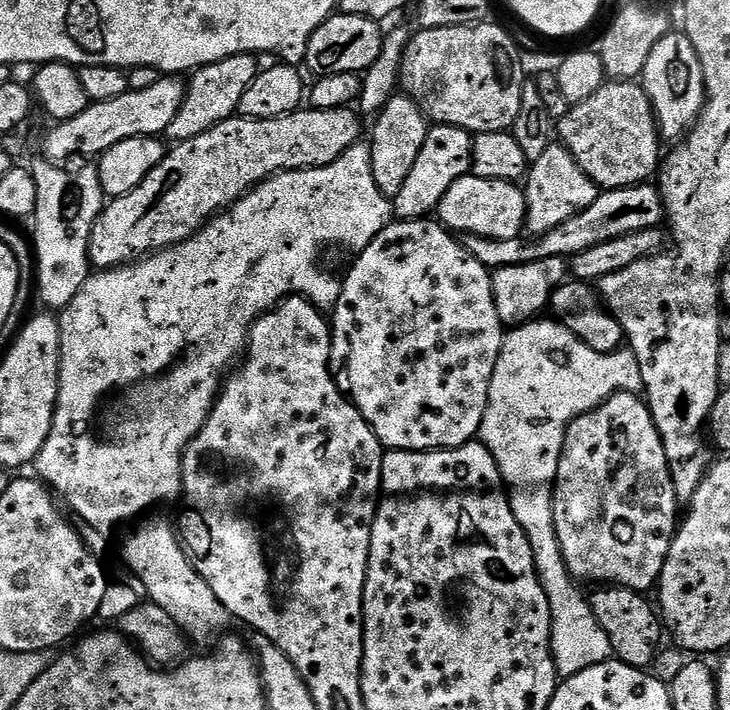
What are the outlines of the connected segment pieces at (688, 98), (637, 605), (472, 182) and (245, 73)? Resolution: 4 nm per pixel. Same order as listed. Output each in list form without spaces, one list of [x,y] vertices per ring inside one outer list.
[[[669,31],[668,35],[660,39],[658,46],[650,50],[650,58],[646,58],[644,67],[642,87],[652,103],[661,137],[671,142],[683,140],[704,109],[702,66],[698,62],[698,54],[694,54],[690,38],[683,31]]]
[[[600,586],[591,593],[590,599],[594,618],[598,618],[598,626],[606,630],[606,638],[610,638],[612,655],[624,664],[645,670],[651,669],[656,660],[656,651],[660,648],[660,632],[662,620],[657,609],[647,599],[647,595],[636,592],[632,588]]]
[[[471,174],[458,178],[458,182],[446,190],[438,209],[439,223],[449,232],[495,240],[517,239],[525,231],[527,218],[528,203],[519,183],[498,182]]]
[[[234,54],[230,58],[222,58],[222,62],[214,62],[210,66],[202,66],[191,73],[184,89],[184,101],[170,122],[166,136],[169,141],[179,142],[198,138],[198,134],[206,134],[214,126],[237,115],[242,102],[242,94],[246,94],[246,86],[254,82],[258,65],[257,57],[252,54]]]

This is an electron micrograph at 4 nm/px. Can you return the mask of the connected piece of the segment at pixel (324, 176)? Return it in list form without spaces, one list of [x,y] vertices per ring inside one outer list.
[[[361,142],[350,146],[346,154],[342,154],[334,162],[321,168],[299,168],[296,172],[280,172],[264,180],[252,191],[247,192],[241,200],[231,208],[225,208],[219,216],[213,216],[199,232],[181,244],[172,248],[159,249],[131,264],[122,264],[118,268],[96,270],[88,277],[88,281],[78,290],[78,294],[68,303],[68,307],[59,313],[60,321],[60,385],[56,399],[56,413],[52,423],[52,432],[46,438],[42,450],[34,461],[35,475],[45,485],[51,486],[57,493],[68,499],[68,504],[81,516],[83,523],[96,528],[102,535],[111,538],[120,547],[119,559],[128,565],[130,571],[138,578],[142,578],[142,586],[146,586],[146,597],[151,603],[157,604],[162,610],[170,614],[170,618],[186,634],[189,641],[208,640],[212,632],[220,628],[220,624],[229,623],[230,617],[226,606],[214,598],[210,586],[198,573],[192,569],[188,555],[174,531],[174,524],[164,517],[164,507],[171,500],[179,501],[180,491],[180,458],[184,454],[184,447],[189,440],[200,431],[205,418],[210,415],[220,395],[220,389],[226,379],[224,367],[235,361],[245,351],[248,334],[256,319],[264,316],[275,308],[287,296],[302,296],[309,300],[315,308],[331,310],[336,307],[340,297],[339,279],[335,280],[328,272],[320,269],[320,251],[327,244],[337,244],[340,248],[349,248],[352,254],[359,254],[374,237],[387,228],[394,216],[394,204],[389,197],[374,186],[374,170],[370,166],[370,147]]]

